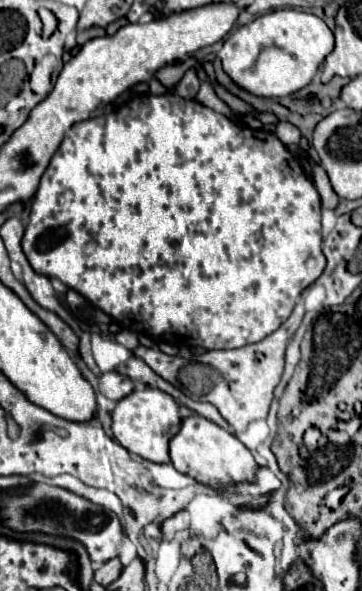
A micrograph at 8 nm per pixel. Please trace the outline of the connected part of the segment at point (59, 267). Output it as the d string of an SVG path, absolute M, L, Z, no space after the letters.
M174 93L134 97L108 115L76 123L66 133L32 199L22 251L36 273L56 277L66 287L76 289L124 329L146 333L176 347L204 349L236 349L274 333L290 317L300 293L314 283L326 267L320 235L320 195L302 169L300 157L290 153L274 133L252 131L246 125L232 123L228 117L198 101L182 99Z

